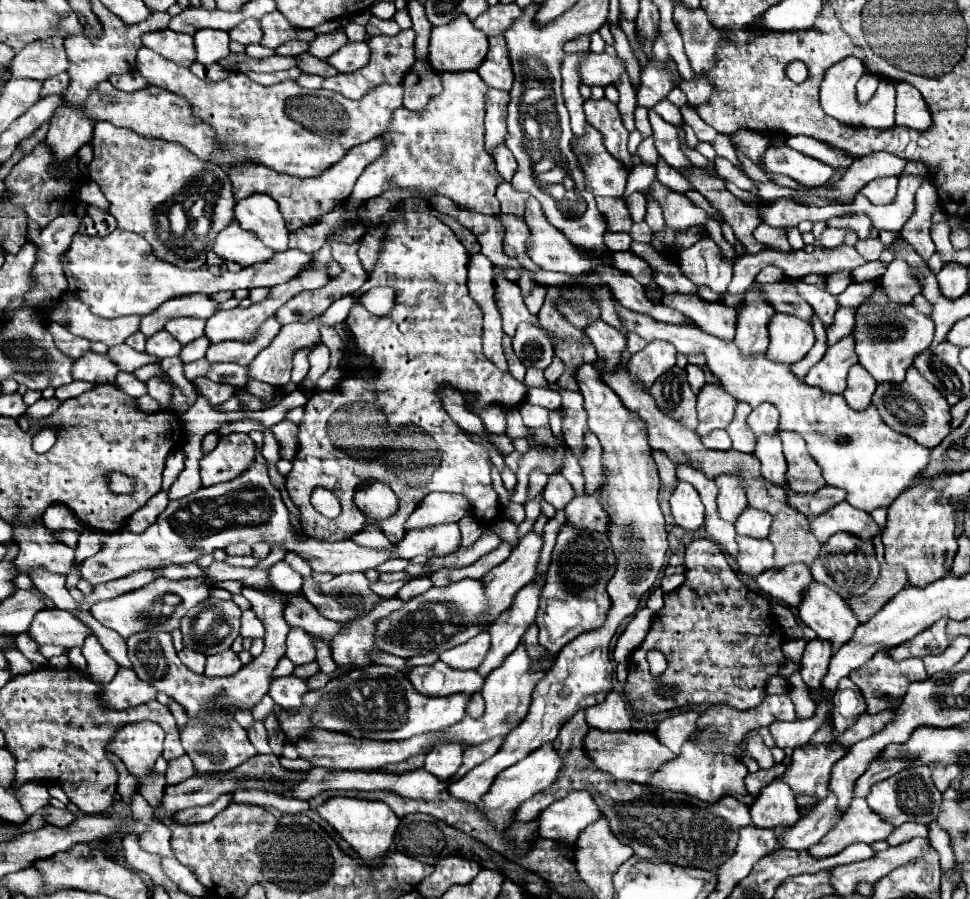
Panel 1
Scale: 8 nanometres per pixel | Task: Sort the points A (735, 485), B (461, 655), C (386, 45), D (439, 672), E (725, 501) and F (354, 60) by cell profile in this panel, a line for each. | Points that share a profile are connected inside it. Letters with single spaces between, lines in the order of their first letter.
A E
B
C
D
F

